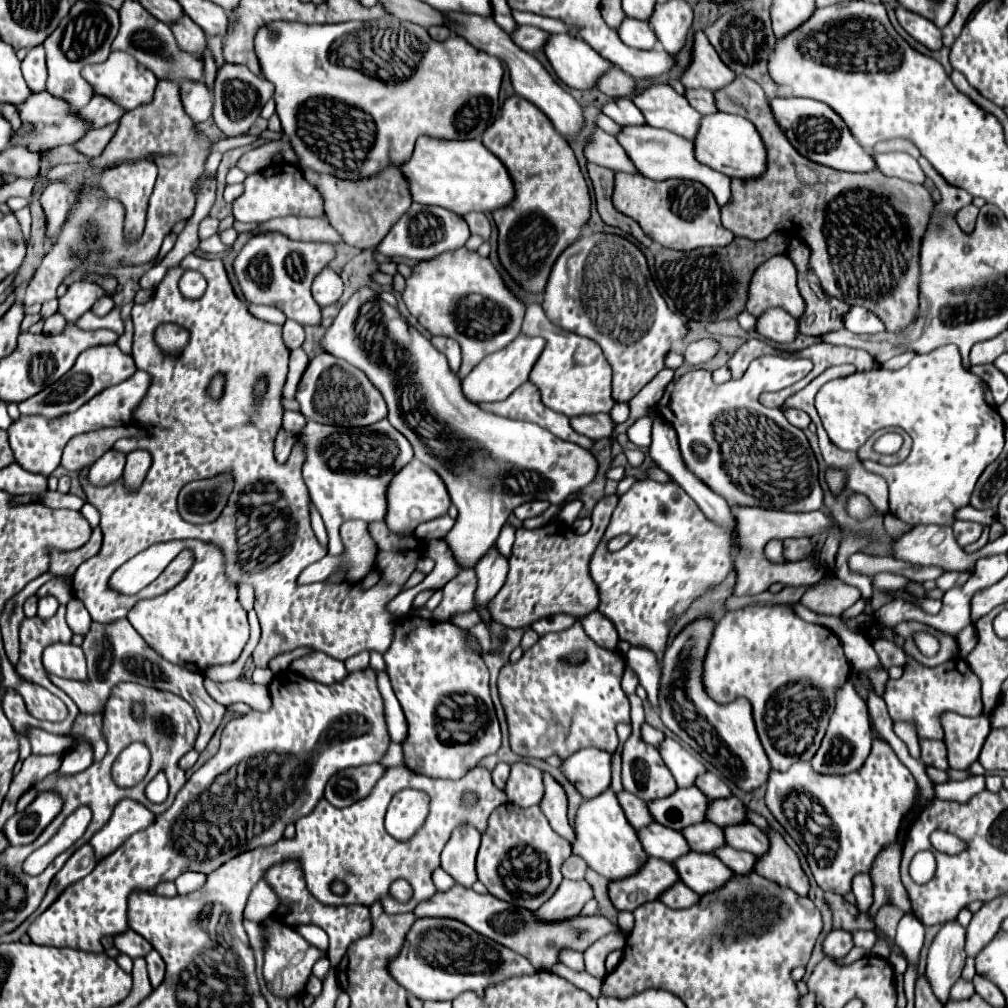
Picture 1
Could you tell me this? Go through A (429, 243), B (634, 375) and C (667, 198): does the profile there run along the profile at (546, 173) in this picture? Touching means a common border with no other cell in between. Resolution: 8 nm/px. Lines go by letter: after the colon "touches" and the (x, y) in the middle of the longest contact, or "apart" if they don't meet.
A: apart
B: touches (556, 260)
C: apart

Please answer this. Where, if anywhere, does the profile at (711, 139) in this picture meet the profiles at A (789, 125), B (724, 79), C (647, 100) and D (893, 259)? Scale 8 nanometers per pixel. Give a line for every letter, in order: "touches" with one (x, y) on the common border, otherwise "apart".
A: apart
B: apart
C: touches (698, 128)
D: touches (762, 143)

